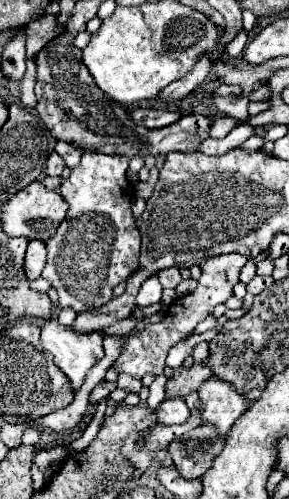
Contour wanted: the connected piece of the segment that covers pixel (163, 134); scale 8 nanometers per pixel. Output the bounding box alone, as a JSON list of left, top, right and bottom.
[36,21,212,155]

